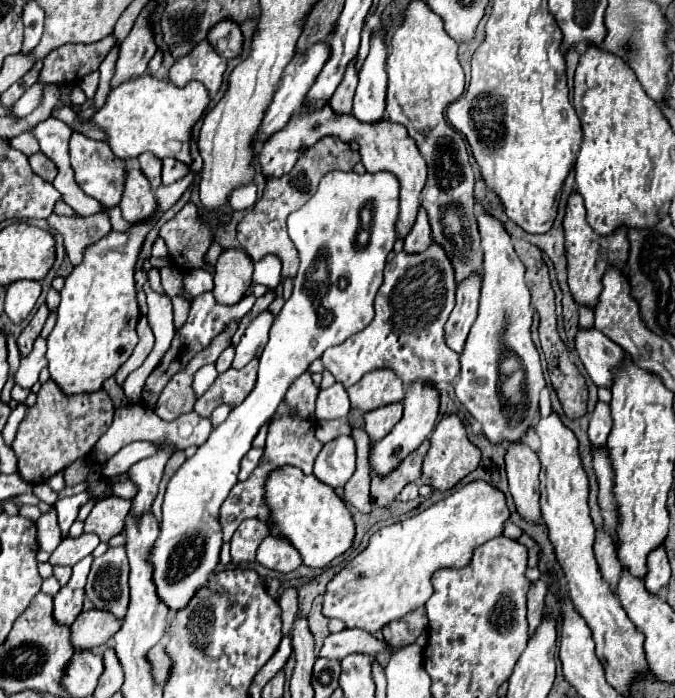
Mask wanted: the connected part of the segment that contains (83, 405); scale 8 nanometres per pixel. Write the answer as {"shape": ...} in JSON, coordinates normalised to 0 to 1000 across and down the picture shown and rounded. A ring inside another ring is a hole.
{"shape":[[[76,544],[64,550],[55,564],[55,576],[46,585],[40,585],[40,593],[28,607],[28,616],[16,636],[28,659],[31,685],[43,693],[49,693],[52,685],[52,693],[70,691],[79,679],[99,670],[114,656],[132,650],[144,630],[161,613],[167,590],[167,576],[156,559],[96,567],[90,559],[84,559],[84,550],[79,550]]]}

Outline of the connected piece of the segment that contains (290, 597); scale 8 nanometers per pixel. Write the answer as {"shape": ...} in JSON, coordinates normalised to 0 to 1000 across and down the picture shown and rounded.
{"shape":[[[437,842],[424,844],[413,858],[418,874],[418,911],[430,907],[441,874],[440,847]]]}

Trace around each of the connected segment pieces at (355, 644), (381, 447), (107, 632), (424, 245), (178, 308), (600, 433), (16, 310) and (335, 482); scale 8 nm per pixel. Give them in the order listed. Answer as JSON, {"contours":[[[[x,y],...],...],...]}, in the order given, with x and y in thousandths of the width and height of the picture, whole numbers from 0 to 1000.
{"contours":[[[[508,903],[499,908],[487,908],[479,920],[473,934],[476,943],[487,946],[508,946],[514,937],[547,937],[556,940],[559,934],[576,934],[576,923],[561,920],[553,908],[538,903]]],[[[618,544],[612,550],[606,550],[600,570],[597,570],[597,582],[600,582],[600,593],[594,599],[594,605],[588,605],[588,610],[561,633],[553,636],[550,650],[547,650],[547,668],[559,676],[559,679],[570,679],[579,676],[582,670],[588,670],[588,665],[606,650],[612,648],[630,628],[636,628],[644,605],[647,605],[647,593],[650,593],[650,562],[641,550],[633,550],[627,544]]],[[[135,871],[129,877],[120,877],[114,888],[105,897],[105,923],[108,928],[135,931],[144,926],[153,926],[164,920],[164,914],[179,900],[179,885],[159,874]]],[[[624,298],[621,309],[618,309],[618,321],[612,324],[612,332],[606,332],[606,338],[600,341],[600,361],[606,364],[621,364],[630,361],[639,350],[639,332],[636,332],[636,315],[630,309],[630,301]]],[[[268,424],[256,427],[256,444],[259,444],[259,467],[268,470],[280,453],[280,433]]],[[[884,576],[884,585],[879,590],[879,602],[873,605],[873,630],[876,630],[879,645],[896,642],[899,625],[905,619],[905,610],[908,610],[908,602],[905,602],[902,579]]],[[[25,401],[16,410],[10,410],[10,424],[7,424],[10,453],[22,464],[37,458],[40,450],[52,441],[58,421],[61,421],[61,407],[52,401]]],[[[502,625],[484,633],[464,668],[467,685],[479,693],[499,699],[511,696],[526,676],[526,633],[520,625]]]]}

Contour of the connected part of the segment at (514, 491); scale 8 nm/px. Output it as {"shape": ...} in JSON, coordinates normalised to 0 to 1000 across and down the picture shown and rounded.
{"shape":[[[754,636],[748,653],[754,705],[769,739],[784,751],[801,751],[799,731],[799,656],[781,636]]]}

